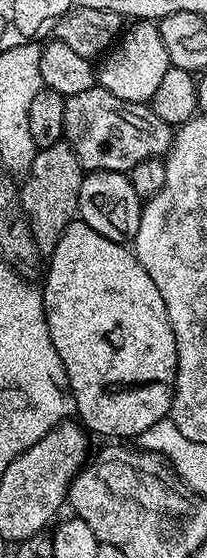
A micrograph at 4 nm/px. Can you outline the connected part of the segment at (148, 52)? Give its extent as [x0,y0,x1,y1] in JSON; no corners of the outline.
[98,21,170,105]

